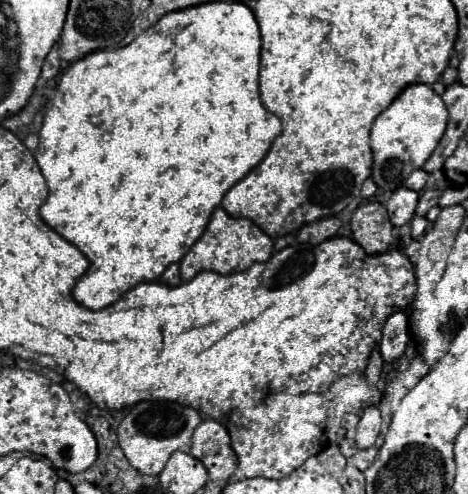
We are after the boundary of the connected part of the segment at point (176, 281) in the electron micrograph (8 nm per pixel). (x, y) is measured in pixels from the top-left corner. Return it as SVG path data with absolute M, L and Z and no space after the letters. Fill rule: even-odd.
M170 263L170 267L166 267L166 271L160 275L160 281L168 287L178 287L182 285L182 277L180 277L180 271L178 271L178 265L176 263Z

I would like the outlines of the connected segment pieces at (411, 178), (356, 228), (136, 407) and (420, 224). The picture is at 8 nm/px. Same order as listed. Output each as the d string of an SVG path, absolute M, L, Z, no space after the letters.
M414 169L414 171L412 171L408 177L406 177L404 185L406 185L410 191L414 189L414 191L418 193L418 191L420 191L420 189L426 185L426 179L428 179L428 175L426 175L424 171L420 171L420 169Z
M378 203L358 207L350 217L352 241L366 251L366 255L382 255L392 247L392 223L386 209Z
M168 399L138 401L130 407L126 417L118 425L120 447L134 469L144 475L158 475L174 451L188 451L194 427L200 423L200 411Z
M414 217L412 223L410 223L410 227L412 227L412 231L410 231L412 241L418 241L418 239L424 235L424 231L426 231L426 227L428 227L428 221L426 221L424 217Z

